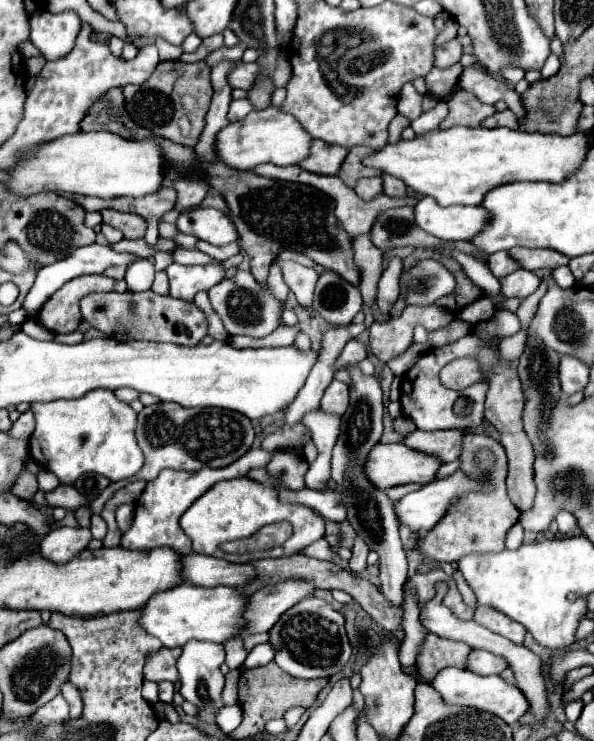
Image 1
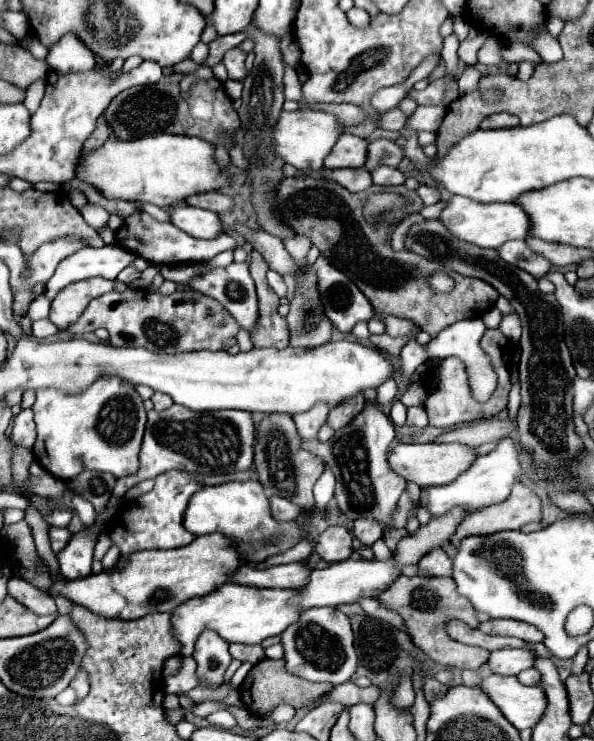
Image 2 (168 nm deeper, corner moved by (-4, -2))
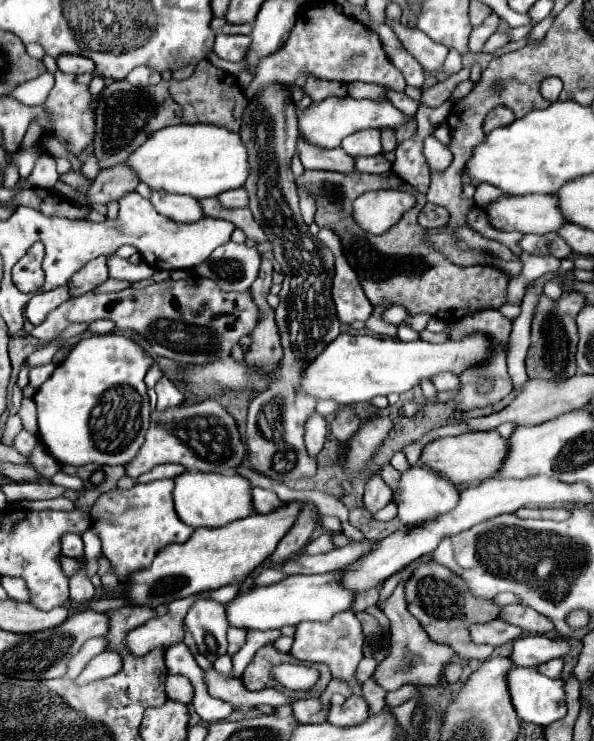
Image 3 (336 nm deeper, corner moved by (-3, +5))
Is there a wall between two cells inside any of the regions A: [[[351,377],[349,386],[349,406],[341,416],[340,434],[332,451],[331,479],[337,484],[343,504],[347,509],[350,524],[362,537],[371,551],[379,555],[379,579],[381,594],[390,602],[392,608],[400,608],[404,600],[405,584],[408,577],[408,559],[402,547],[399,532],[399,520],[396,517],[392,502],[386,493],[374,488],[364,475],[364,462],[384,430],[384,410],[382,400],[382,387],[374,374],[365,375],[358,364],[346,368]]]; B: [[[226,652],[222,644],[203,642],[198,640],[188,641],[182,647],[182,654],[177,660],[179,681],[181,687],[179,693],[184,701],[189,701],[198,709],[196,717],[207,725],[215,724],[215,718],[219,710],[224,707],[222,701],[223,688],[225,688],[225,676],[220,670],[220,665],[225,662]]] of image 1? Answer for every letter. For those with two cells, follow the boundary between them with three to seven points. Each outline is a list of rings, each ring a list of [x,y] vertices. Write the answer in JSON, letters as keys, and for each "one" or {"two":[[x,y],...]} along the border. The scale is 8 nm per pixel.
{"A":"one","B":"one"}

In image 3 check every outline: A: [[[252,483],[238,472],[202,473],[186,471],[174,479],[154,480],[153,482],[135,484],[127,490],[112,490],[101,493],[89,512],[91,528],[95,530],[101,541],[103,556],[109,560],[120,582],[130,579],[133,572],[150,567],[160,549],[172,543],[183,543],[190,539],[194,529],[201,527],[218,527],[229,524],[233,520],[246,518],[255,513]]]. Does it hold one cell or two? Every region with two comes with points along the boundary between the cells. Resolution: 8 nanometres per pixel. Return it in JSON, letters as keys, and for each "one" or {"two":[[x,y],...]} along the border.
{"A":{"two":[[173,479],[174,485],[171,496],[175,513],[185,523],[195,528]]}}

